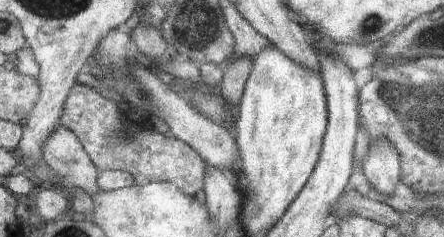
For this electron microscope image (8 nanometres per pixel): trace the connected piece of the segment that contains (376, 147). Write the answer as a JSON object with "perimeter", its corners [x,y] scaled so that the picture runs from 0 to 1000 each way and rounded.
{"perimeter":[[[840,591],[820,684],[820,764],[865,827],[890,814],[901,755],[896,637],[876,591]]]}

